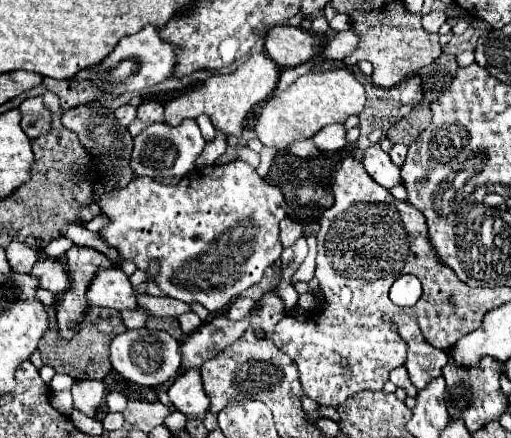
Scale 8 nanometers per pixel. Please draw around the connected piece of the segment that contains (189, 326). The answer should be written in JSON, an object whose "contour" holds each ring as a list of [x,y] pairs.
{"contour":[[[188,311],[188,313],[180,315],[180,317],[178,317],[178,323],[180,323],[180,329],[182,329],[182,333],[186,333],[186,335],[194,333],[194,331],[196,331],[196,329],[202,325],[200,317],[198,317],[196,313],[192,313],[192,311]]]}

